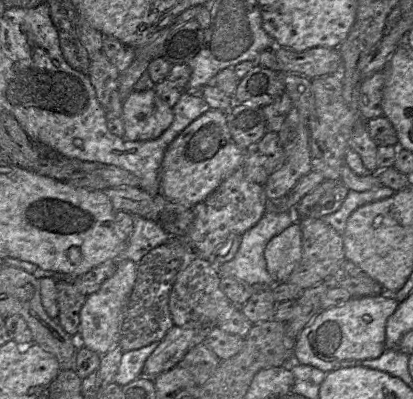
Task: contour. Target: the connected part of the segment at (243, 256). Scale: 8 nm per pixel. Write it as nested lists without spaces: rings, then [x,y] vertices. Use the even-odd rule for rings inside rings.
[[[269,201],[269,209],[266,210],[260,220],[250,229],[240,235],[240,245],[235,256],[228,262],[216,266],[220,277],[233,277],[247,285],[265,284],[273,286],[276,281],[268,272],[264,250],[267,243],[276,235],[284,231],[295,222],[300,221],[295,209],[289,212],[281,212],[273,207],[274,202]]]

